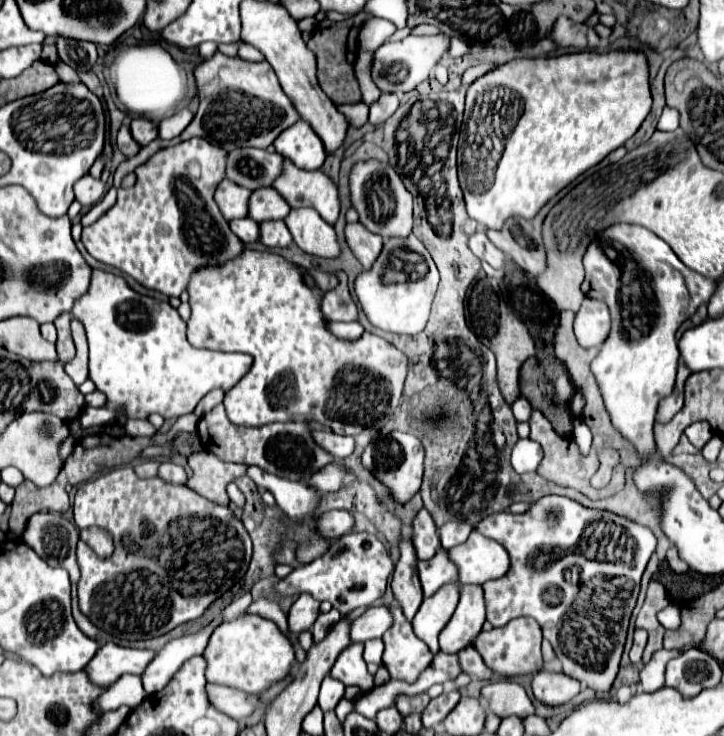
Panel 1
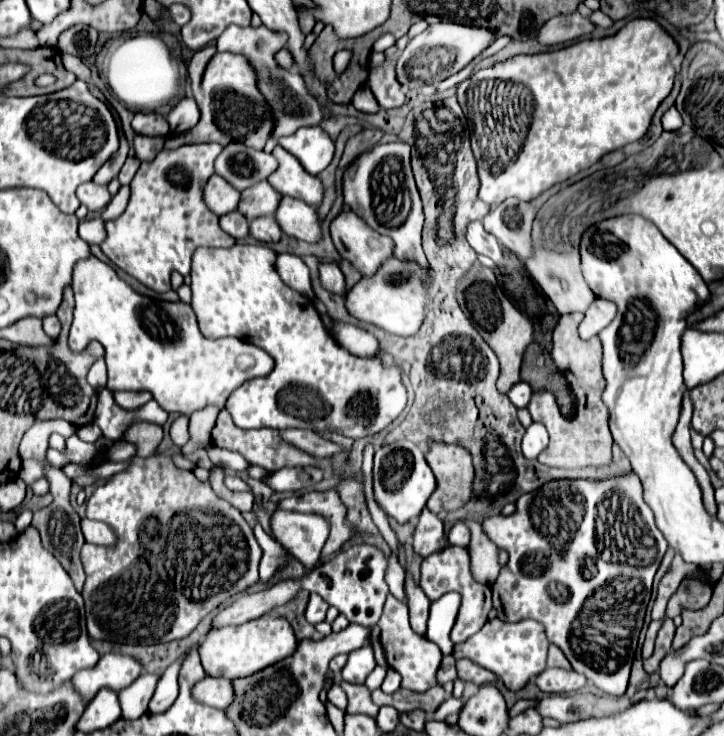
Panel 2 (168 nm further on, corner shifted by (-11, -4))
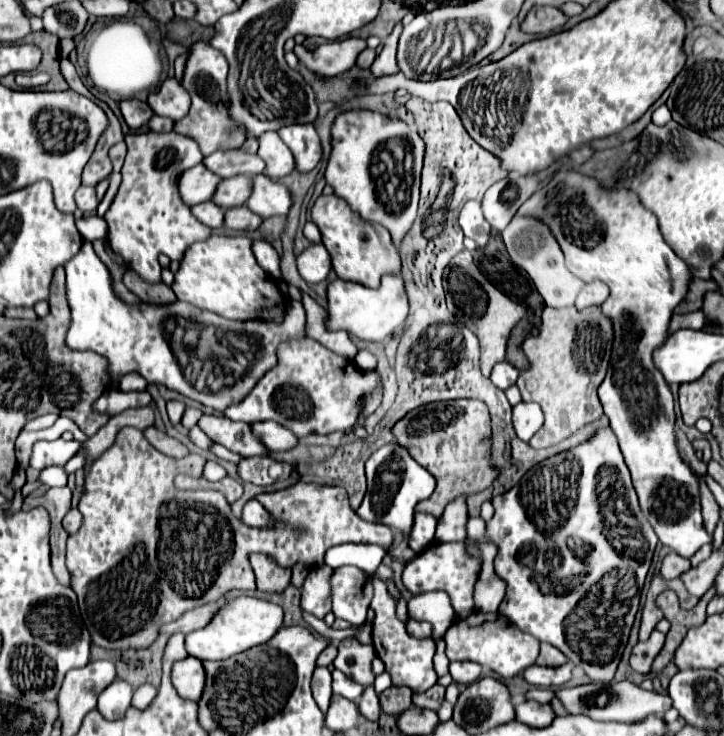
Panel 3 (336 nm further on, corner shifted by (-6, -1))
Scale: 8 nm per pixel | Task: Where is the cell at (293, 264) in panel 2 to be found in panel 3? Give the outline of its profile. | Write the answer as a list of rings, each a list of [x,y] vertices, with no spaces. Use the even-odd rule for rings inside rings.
[[[253,241],[253,255],[257,257],[257,263],[261,265],[261,269],[275,279],[281,279],[281,271],[279,271],[279,255],[273,249],[273,245],[269,245],[267,241]]]

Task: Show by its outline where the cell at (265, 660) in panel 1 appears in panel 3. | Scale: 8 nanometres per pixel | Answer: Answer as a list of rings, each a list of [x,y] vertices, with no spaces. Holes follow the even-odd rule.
[[[239,595],[219,607],[219,611],[211,617],[209,625],[185,635],[185,649],[189,655],[201,661],[221,661],[223,657],[231,657],[235,653],[241,653],[243,649],[251,649],[253,645],[269,641],[269,637],[273,637],[281,625],[283,609],[279,605],[249,595]]]

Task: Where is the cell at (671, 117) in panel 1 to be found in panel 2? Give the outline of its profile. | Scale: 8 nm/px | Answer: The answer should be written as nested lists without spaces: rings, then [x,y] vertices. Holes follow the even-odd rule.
[[[674,106],[662,116],[662,126],[664,126],[664,130],[678,130],[684,126],[684,120]]]

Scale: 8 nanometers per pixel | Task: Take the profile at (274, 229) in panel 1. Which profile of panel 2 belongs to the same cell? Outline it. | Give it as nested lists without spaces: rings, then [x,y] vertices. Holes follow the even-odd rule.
[[[264,216],[260,220],[250,222],[250,236],[262,242],[280,242],[284,232],[274,216]]]

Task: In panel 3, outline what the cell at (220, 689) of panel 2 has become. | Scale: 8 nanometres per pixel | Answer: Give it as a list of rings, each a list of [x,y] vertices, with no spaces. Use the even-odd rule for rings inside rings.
[[[185,657],[181,661],[175,661],[171,667],[171,683],[177,689],[179,697],[199,701],[199,693],[203,693],[203,665],[195,657]]]

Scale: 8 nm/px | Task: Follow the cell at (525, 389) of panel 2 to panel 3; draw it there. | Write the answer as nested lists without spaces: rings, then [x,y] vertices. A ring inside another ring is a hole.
[[[507,361],[497,363],[497,365],[493,367],[493,371],[491,371],[491,381],[493,381],[499,389],[507,389],[509,385],[513,385],[513,383],[517,381],[517,377],[519,377],[519,371],[517,371],[511,363],[507,363]]]

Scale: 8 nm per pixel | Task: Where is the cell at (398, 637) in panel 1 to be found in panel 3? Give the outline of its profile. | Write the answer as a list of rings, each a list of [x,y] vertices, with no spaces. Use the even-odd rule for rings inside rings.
[[[373,577],[373,599],[371,607],[375,609],[373,621],[373,647],[377,655],[385,663],[385,671],[391,675],[391,683],[401,687],[413,689],[413,693],[423,693],[431,685],[437,683],[437,673],[433,669],[433,655],[435,655],[435,641],[433,639],[415,639],[407,633],[405,623],[395,615],[395,601],[389,597],[387,587],[383,581]]]

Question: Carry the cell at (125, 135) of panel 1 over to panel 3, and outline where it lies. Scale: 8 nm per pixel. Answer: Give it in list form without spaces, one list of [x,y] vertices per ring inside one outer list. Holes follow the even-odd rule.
[[[159,115],[151,117],[151,121],[149,121],[149,127],[151,127],[153,131],[171,131],[173,125],[175,125],[173,119],[169,119],[169,117],[159,117]]]

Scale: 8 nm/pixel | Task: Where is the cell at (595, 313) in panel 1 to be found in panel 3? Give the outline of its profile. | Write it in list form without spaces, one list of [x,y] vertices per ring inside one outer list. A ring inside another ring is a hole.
[[[595,279],[591,283],[585,283],[583,289],[579,291],[577,307],[583,309],[583,307],[589,307],[589,305],[601,305],[607,297],[609,297],[609,287]]]

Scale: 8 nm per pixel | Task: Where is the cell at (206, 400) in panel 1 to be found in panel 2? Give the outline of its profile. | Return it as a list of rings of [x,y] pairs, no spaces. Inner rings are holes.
[[[206,406],[206,408],[200,408],[196,410],[192,416],[190,416],[190,442],[182,448],[182,456],[190,456],[200,442],[210,442],[210,432],[216,424],[216,418],[218,418],[218,412],[220,408],[218,406]]]

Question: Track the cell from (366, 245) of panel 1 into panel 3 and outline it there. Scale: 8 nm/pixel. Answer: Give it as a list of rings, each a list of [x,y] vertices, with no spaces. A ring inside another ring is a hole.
[[[319,195],[311,209],[311,219],[317,223],[323,245],[331,255],[333,269],[339,279],[361,283],[365,287],[379,287],[383,275],[397,275],[401,271],[401,257],[391,241],[391,233],[377,225],[377,231],[371,223],[363,221],[349,205],[337,195]]]

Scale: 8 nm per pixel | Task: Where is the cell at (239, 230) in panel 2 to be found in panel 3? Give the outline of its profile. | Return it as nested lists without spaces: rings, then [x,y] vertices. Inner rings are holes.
[[[205,201],[205,203],[197,203],[191,207],[191,213],[207,227],[215,229],[215,227],[223,227],[223,217],[225,217],[225,209],[215,205],[213,201]]]

